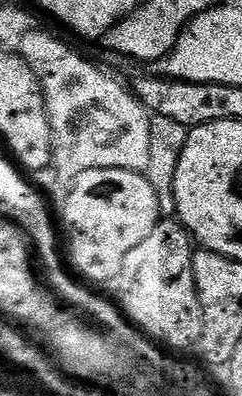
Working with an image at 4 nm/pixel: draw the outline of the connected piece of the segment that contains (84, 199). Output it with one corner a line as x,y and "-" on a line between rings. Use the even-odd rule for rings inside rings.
97,168
93,172
81,172
75,182
70,183
67,203
63,206
63,226
67,229
65,246
71,249
69,262
75,265
75,270
88,283
111,282
118,279
121,264
125,264
125,256
153,232
153,228
161,220
157,192
153,192
153,184
149,184
146,173
138,174
121,168

